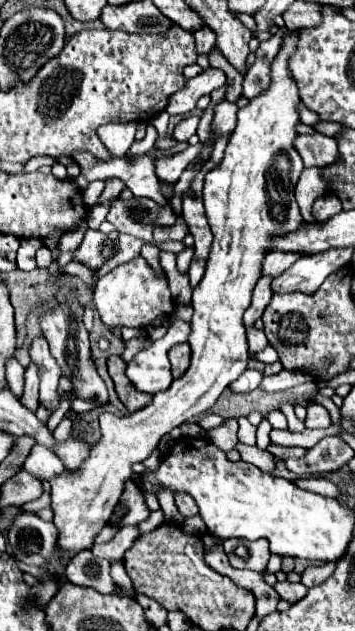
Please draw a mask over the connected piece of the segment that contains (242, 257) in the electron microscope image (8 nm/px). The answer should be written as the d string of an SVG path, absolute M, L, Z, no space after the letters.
M293 30L287 32L283 36L283 44L277 52L277 56L271 62L271 84L267 90L263 90L259 96L251 98L247 106L239 108L237 112L237 128L235 132L229 136L227 148L225 148L225 156L219 162L217 168L209 170L205 176L205 186L203 186L203 204L205 204L205 214L207 220L211 224L213 230L213 244L211 244L211 252L207 258L207 270L203 280L197 284L197 288L193 290L193 318L191 318L191 334L189 334L189 346L191 346L191 366L187 368L187 372L175 380L167 390L159 392L153 396L151 404L147 404L145 408L129 414L129 416L115 416L111 412L101 412L99 416L99 424L101 424L101 440L93 446L91 456L85 460L85 464L75 472L69 474L67 470L63 474L59 474L57 478L51 478L51 510L55 512L55 526L59 530L59 548L63 552L67 552L67 556L63 554L63 560L57 562L53 560L51 566L47 568L47 572L53 576L49 582L43 582L41 586L33 586L31 594L35 596L35 600L45 606L45 602L49 602L51 596L55 596L57 592L57 578L63 574L63 568L67 566L69 558L75 556L79 550L91 548L93 546L93 538L97 536L97 532L107 524L115 504L119 502L119 496L123 492L123 484L125 480L131 476L131 464L135 462L143 462L153 448L159 444L159 440L169 434L175 426L181 426L183 422L187 422L193 416L199 416L203 412L207 412L215 400L221 396L221 392L233 382L237 380L245 368L247 368L247 338L245 338L245 326L243 326L243 312L249 308L251 302L251 290L255 288L255 282L261 276L261 262L263 256L271 250L271 236L275 234L287 234L293 232L297 228L303 226L303 216L299 212L299 206L295 202L293 190L295 184L299 180L299 174L303 170L303 160L299 158L299 152L295 150L293 142L299 136L295 126L301 122L299 120L299 86L295 82L295 78L291 78L291 70L289 70L289 58L291 54L295 54L295 46L299 42L299 32L301 30Z

